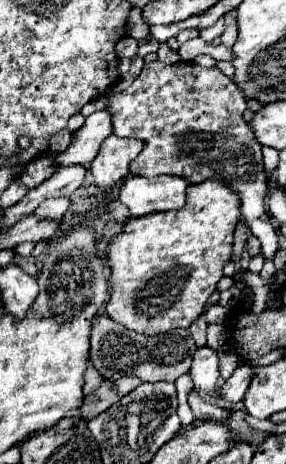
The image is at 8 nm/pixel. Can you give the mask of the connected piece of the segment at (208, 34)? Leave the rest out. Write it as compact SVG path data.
M221 18L221 20L217 20L211 28L205 28L205 30L201 32L201 38L203 38L205 42L211 42L213 38L219 38L219 34L223 32L223 24L225 24L225 22L223 22L223 18Z

